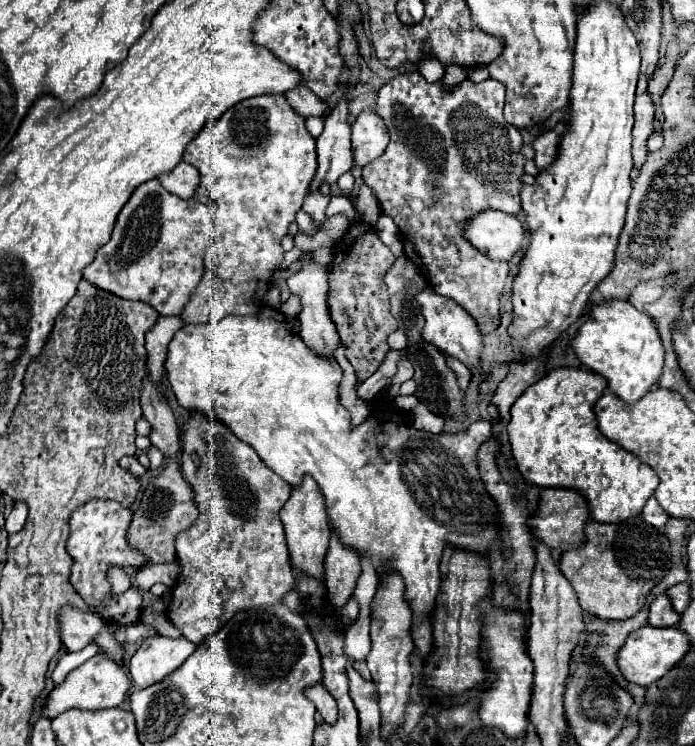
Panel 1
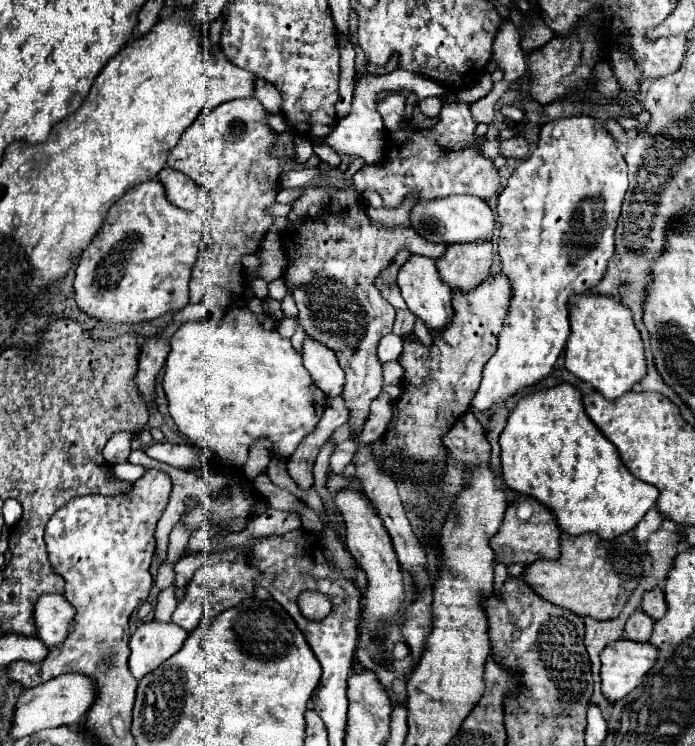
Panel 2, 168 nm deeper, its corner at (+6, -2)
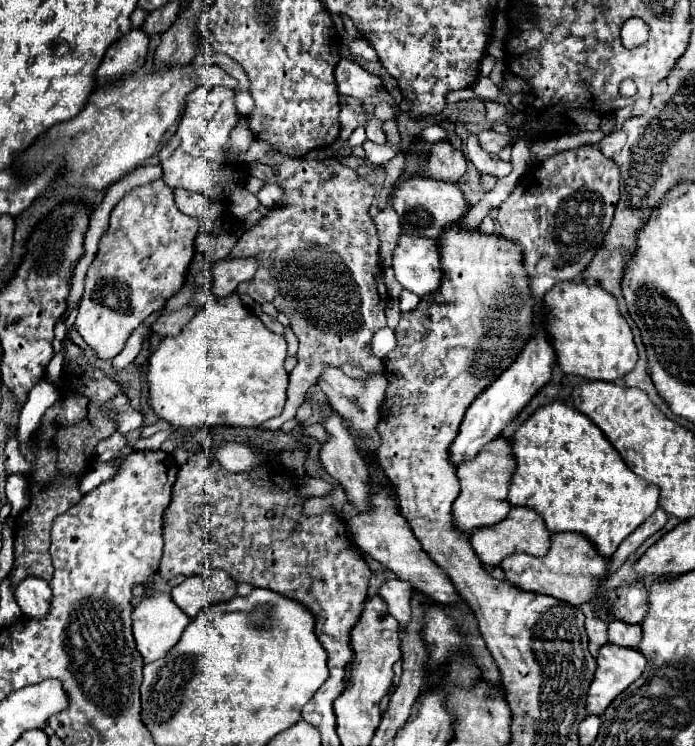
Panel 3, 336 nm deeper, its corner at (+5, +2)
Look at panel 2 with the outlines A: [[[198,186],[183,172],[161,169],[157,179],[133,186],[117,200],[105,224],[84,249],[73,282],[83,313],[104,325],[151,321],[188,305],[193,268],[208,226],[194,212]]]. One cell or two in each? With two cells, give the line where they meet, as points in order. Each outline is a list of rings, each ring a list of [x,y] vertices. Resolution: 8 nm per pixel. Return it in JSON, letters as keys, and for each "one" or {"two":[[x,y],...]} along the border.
{"A":{"two":[[157,178],[163,186],[166,197],[172,203],[185,210]]}}

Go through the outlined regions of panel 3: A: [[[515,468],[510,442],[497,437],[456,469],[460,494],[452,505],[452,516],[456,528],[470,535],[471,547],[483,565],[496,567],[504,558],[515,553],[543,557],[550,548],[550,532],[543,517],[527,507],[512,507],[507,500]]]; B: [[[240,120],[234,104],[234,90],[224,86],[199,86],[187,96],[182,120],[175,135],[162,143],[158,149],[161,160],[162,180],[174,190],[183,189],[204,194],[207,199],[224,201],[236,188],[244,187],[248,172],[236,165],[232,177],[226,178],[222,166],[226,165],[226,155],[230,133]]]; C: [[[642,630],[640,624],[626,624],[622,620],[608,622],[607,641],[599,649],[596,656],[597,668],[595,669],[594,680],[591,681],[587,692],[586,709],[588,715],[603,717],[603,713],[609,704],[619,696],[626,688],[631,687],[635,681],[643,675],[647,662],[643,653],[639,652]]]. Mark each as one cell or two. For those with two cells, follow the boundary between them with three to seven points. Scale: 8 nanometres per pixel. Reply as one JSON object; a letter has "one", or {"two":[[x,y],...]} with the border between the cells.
{"A":{"two":[[512,507],[502,520],[491,525],[477,527],[469,534]]},"B":"one","C":{"two":[[608,641],[616,645],[637,649]]}}

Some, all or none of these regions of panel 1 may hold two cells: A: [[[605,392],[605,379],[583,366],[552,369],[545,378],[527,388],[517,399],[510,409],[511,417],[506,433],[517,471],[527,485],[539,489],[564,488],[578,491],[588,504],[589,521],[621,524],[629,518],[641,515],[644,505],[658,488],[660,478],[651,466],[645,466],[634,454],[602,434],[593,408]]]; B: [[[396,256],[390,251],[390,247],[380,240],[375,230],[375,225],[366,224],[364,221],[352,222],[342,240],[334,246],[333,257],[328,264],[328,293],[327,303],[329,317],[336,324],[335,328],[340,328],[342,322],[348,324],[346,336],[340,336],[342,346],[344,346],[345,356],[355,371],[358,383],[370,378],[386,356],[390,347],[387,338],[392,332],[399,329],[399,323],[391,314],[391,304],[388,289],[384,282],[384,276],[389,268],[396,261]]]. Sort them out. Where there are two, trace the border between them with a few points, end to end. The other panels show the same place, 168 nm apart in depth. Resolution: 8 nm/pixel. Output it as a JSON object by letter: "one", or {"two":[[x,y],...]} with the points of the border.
{"A":"one","B":"one"}

